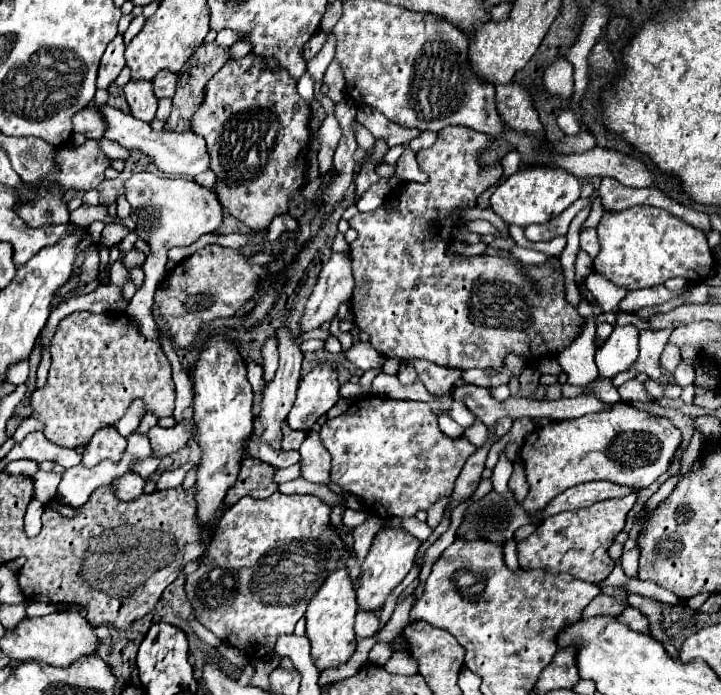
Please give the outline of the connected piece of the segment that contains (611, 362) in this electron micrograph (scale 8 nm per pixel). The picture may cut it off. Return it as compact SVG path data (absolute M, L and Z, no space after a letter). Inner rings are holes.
M616 325L612 335L606 339L606 345L602 345L598 351L596 351L596 365L598 365L598 379L612 379L616 373L620 371L626 371L634 365L634 361L638 359L638 337L640 337L640 331L634 327L634 325Z

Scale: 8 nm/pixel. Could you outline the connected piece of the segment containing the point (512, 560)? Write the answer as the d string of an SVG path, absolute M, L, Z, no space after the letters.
M514 539L506 541L506 545L504 545L504 561L506 561L506 565L510 565L512 569L520 569L516 559L518 559L518 555L516 555L516 541Z

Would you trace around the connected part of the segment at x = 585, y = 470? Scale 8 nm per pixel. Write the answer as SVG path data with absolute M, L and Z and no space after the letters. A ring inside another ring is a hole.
M616 403L600 413L536 427L520 449L530 485L522 507L528 513L536 513L562 491L586 481L610 481L630 489L644 489L668 471L678 445L680 431L668 419L652 417L628 403Z

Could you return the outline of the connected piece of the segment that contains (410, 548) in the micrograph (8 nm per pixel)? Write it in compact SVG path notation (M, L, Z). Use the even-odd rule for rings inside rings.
M392 527L392 529L382 529L376 533L372 547L362 563L362 585L358 589L358 605L368 611L376 611L384 605L386 597L392 593L392 589L402 583L402 579L408 575L408 571L414 565L416 551L422 545L420 539L404 531L402 527Z

